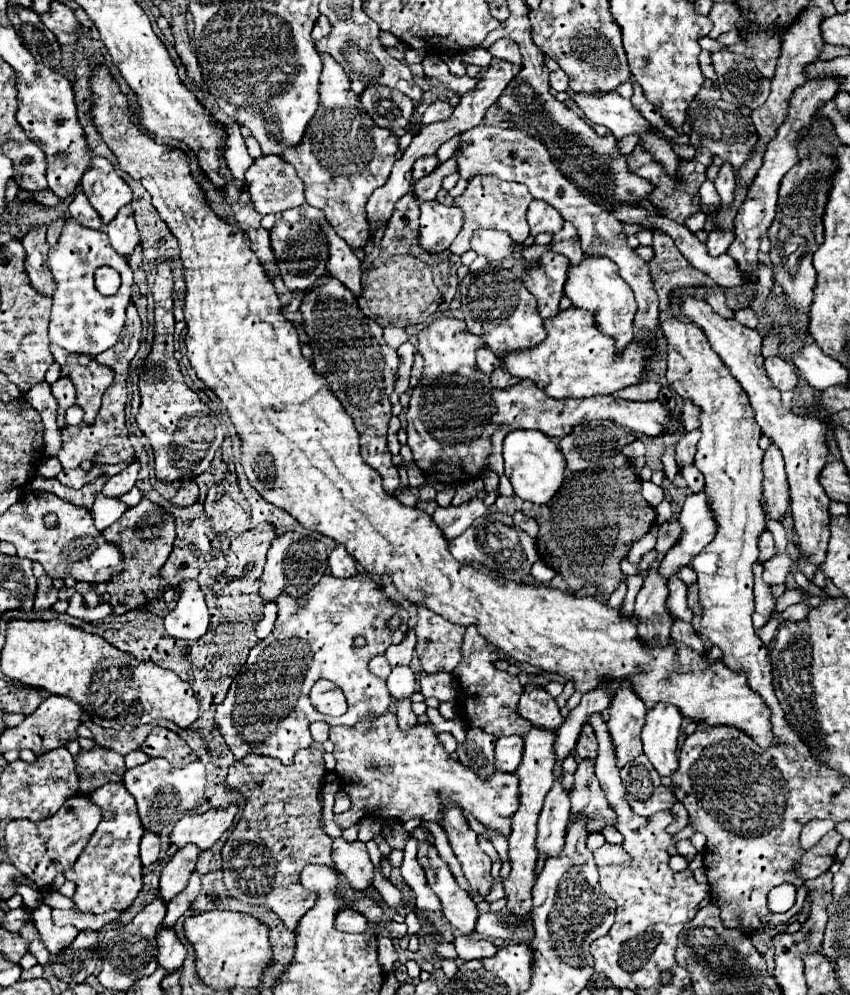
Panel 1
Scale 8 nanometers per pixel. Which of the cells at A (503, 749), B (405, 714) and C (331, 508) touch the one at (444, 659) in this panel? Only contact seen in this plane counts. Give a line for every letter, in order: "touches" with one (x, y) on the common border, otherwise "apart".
A: apart
B: apart
C: touches (440, 614)

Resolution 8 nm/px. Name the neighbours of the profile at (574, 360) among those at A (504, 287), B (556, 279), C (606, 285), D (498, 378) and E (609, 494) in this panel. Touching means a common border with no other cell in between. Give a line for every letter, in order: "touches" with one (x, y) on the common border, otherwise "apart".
A: touches (528, 347)
B: touches (552, 316)
C: touches (601, 331)
D: touches (509, 374)
E: apart

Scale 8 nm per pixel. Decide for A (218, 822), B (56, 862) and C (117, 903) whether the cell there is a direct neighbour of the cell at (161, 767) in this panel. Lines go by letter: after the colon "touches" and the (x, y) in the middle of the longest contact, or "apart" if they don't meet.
A: touches (181, 817)
B: apart
C: touches (135, 804)

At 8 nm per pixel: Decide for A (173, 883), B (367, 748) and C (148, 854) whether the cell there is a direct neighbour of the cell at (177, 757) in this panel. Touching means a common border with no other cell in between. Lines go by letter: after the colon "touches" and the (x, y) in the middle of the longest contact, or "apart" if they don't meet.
A: apart
B: apart
C: apart

